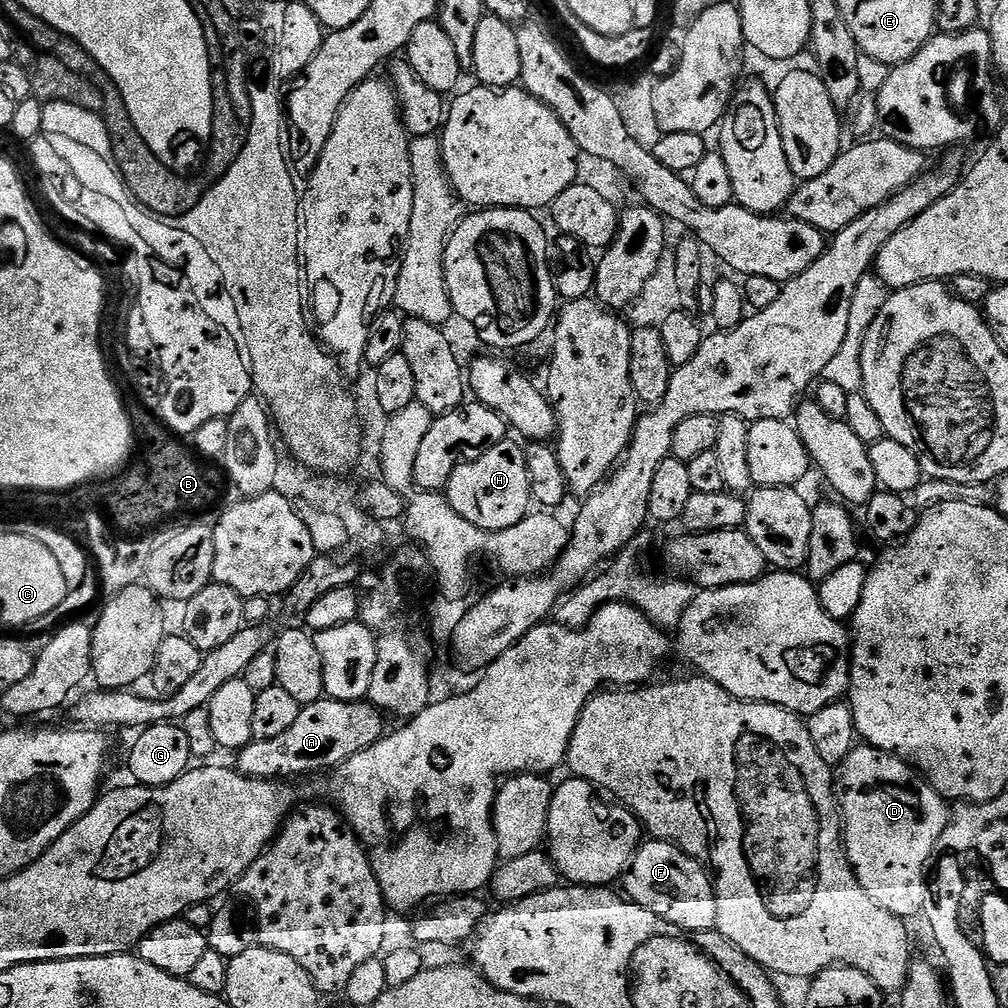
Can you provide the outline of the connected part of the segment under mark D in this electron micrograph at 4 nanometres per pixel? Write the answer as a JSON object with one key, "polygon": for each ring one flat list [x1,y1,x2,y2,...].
{"polygon":[[867,746,853,748,844,763,839,765,838,788,842,793,844,851,848,853,848,862,852,865,860,888,866,890,866,894,870,894,870,898,874,898,882,910,890,910,890,914,901,918,919,917,928,893,926,873,932,851,950,823,949,801,938,795,911,764,891,752]]}

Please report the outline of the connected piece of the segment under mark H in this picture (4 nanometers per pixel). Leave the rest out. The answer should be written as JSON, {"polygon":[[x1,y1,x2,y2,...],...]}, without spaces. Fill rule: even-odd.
{"polygon":[[505,438,498,442,498,446,486,450,482,458,458,466,448,479,446,495,450,506,454,506,454,510,466,518,466,522,474,522,474,526,487,532,506,530,522,522,529,515,531,508,528,507,534,504,524,448,515,442,515,439]]}

